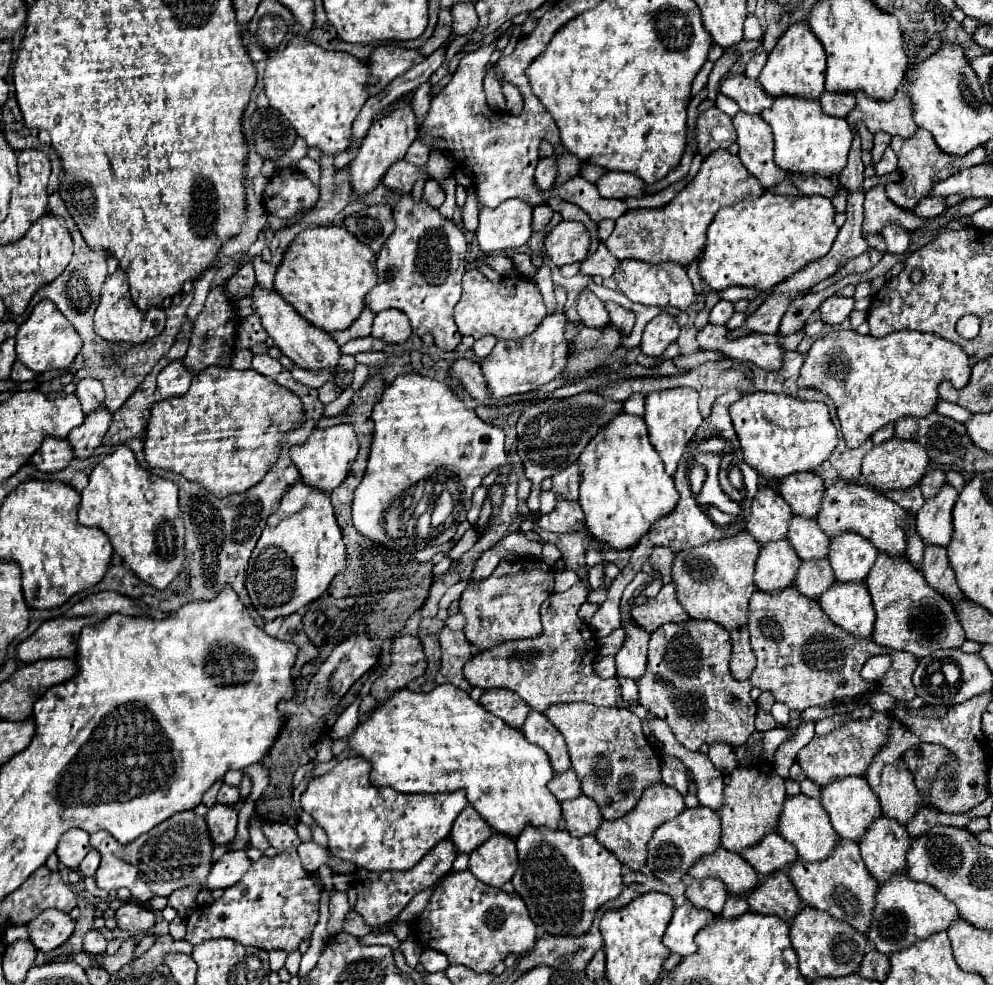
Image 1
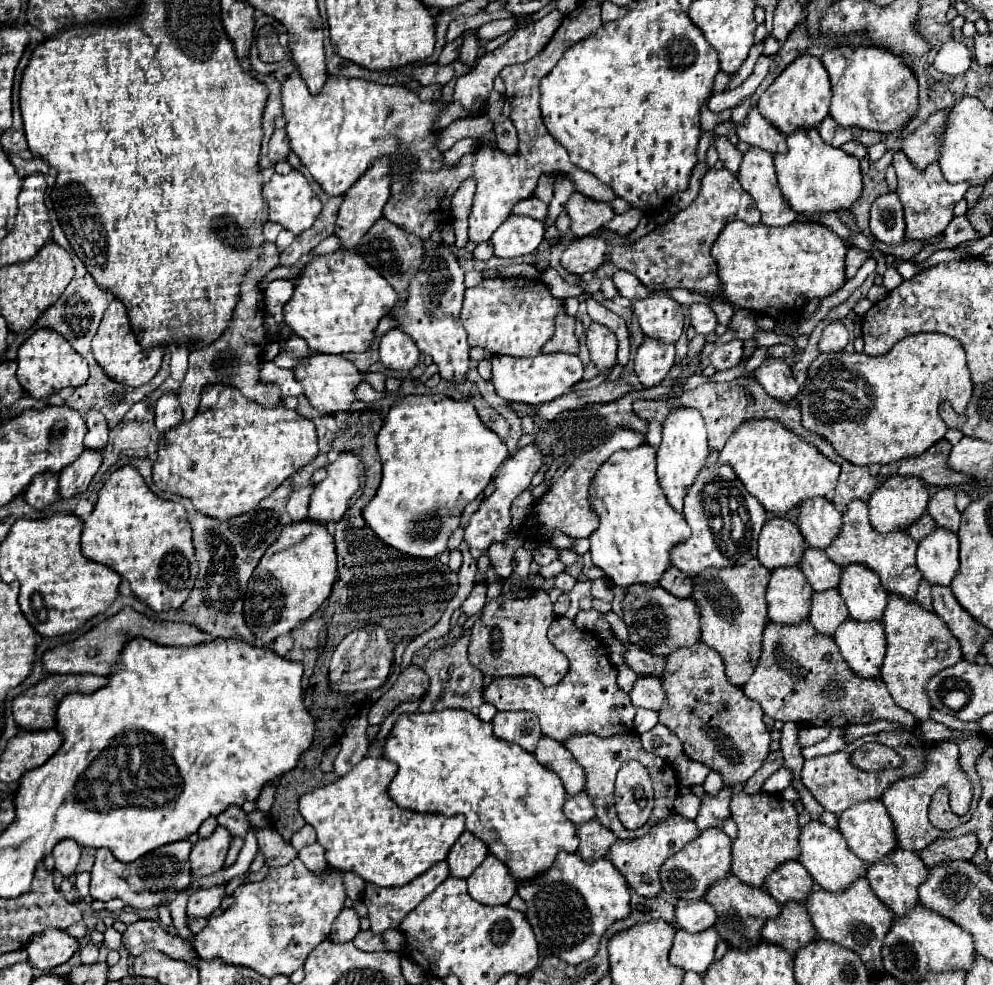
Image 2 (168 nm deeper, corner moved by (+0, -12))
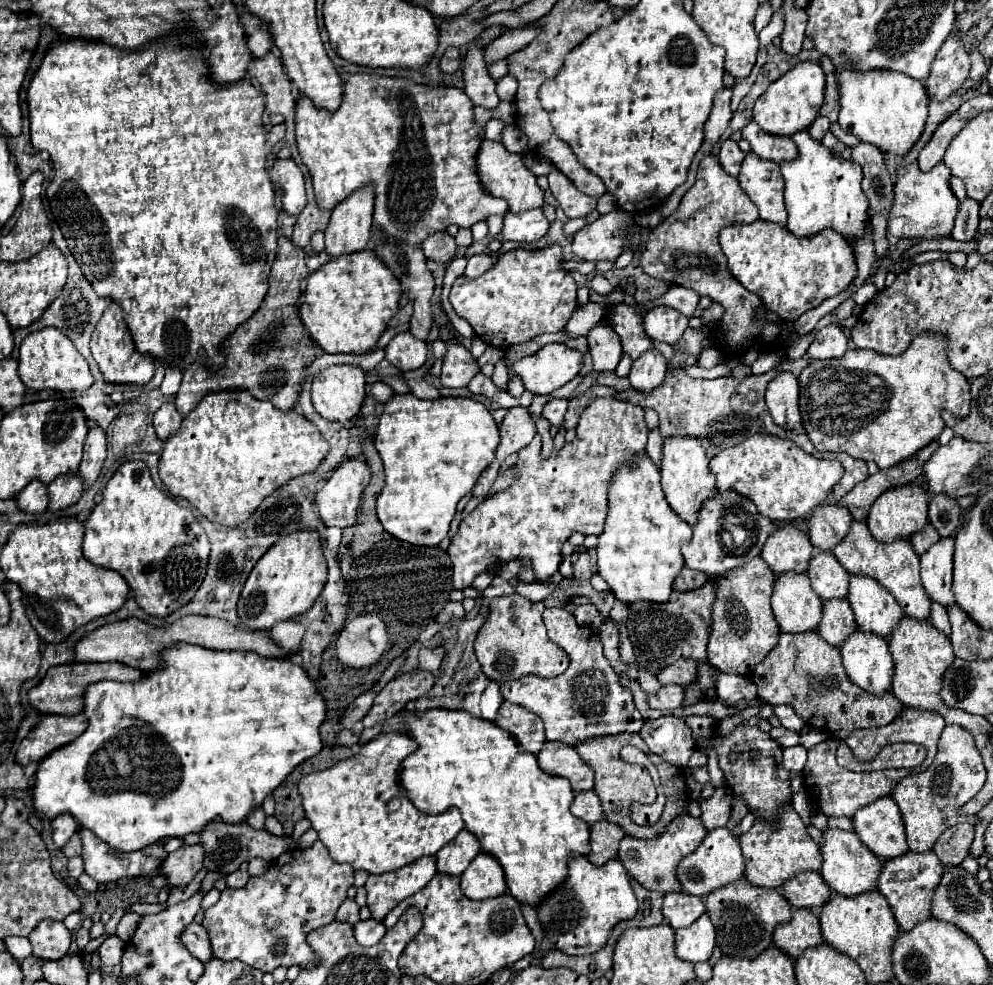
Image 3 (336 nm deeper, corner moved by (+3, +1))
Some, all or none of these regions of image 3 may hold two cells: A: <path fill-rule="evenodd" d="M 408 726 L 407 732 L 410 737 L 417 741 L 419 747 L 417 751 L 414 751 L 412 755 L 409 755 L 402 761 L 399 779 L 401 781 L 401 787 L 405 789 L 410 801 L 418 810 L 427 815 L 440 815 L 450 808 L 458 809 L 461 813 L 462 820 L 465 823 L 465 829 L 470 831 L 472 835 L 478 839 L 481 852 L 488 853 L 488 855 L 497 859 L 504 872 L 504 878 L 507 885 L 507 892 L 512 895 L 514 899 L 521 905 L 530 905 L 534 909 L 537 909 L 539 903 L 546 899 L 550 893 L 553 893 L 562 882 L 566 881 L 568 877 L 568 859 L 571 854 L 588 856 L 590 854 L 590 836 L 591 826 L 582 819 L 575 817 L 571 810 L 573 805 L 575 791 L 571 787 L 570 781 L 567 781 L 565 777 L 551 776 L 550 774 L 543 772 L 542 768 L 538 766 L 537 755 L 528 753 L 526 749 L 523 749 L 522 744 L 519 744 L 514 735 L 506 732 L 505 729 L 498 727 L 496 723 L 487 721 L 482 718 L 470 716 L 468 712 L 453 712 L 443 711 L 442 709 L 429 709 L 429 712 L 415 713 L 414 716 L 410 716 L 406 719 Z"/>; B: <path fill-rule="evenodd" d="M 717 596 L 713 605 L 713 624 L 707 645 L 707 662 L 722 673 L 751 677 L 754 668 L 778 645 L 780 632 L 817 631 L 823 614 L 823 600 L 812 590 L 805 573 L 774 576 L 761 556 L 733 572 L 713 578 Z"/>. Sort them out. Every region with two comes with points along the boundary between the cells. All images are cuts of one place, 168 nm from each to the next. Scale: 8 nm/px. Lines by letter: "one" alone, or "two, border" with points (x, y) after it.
A: one
B: two, border (776, 576), (773, 582), (770, 605), (773, 617), (781, 631)

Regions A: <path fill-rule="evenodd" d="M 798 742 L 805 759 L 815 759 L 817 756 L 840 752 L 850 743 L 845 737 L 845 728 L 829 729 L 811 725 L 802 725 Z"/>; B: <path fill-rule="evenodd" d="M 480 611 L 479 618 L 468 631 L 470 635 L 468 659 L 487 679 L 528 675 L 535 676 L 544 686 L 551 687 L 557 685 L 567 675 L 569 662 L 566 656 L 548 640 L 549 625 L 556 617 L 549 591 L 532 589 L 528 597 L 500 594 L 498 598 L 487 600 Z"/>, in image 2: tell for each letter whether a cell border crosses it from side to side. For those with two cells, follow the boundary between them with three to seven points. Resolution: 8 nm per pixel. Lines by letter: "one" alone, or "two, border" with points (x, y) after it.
A: two, border (830, 729), (829, 733), (822, 739), (802, 748)
B: one

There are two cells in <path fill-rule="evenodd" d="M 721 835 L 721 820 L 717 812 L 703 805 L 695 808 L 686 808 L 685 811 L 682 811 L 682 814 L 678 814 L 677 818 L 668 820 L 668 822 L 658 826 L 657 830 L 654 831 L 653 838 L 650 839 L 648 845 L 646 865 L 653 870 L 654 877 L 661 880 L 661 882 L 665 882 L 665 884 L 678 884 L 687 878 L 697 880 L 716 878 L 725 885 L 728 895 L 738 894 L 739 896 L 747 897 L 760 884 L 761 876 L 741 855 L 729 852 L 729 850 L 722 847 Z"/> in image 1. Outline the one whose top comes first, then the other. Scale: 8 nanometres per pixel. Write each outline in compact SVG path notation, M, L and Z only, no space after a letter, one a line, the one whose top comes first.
M699 805L686 808L674 820L668 820L658 826L648 845L646 865L653 870L655 878L665 884L678 884L688 878L688 872L699 858L714 854L721 845L722 826L717 812Z
M717 848L714 854L699 858L688 872L688 878L716 878L725 885L727 893L747 897L760 884L761 876L741 855Z

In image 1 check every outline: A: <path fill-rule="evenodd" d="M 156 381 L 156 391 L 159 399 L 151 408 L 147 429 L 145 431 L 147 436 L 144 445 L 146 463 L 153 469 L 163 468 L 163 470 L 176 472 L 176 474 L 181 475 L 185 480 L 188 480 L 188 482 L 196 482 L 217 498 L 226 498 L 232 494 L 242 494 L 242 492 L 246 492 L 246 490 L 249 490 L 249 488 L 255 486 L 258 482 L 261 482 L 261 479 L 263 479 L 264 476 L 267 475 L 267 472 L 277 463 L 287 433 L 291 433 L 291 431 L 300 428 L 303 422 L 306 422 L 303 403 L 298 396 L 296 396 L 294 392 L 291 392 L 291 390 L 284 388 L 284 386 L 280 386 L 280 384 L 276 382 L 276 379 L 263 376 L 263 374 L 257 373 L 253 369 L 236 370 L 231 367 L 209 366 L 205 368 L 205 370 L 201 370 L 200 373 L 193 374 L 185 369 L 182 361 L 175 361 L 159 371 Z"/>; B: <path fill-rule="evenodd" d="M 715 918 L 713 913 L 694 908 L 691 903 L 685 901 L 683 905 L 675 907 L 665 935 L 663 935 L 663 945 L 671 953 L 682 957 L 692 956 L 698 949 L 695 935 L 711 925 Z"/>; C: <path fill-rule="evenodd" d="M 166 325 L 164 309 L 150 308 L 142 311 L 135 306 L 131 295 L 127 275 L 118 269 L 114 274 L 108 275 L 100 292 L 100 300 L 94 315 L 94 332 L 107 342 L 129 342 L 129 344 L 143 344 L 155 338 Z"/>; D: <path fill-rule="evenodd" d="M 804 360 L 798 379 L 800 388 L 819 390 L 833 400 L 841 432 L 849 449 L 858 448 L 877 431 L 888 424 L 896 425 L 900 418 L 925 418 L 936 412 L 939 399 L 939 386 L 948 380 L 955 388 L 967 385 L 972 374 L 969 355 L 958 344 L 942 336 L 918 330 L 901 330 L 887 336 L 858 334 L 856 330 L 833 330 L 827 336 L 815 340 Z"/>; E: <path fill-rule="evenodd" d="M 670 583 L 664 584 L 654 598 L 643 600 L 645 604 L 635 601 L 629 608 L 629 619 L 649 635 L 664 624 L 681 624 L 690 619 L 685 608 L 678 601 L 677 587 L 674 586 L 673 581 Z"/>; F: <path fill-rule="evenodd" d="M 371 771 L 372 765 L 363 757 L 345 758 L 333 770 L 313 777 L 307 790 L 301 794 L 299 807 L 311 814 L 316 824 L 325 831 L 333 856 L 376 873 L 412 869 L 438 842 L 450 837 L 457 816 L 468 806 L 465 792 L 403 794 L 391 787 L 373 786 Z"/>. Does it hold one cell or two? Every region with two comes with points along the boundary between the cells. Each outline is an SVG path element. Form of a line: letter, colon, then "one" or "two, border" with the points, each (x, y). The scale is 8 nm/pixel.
A: two, border (194, 374), (188, 389), (182, 395), (159, 399)
B: one
C: one
D: one
E: one
F: one

